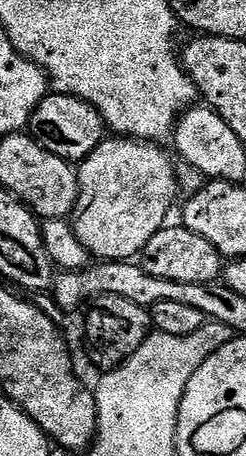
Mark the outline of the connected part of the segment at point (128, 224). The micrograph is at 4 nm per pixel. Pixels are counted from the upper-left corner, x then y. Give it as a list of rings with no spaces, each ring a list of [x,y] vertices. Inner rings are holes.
[[[105,137],[79,164],[80,196],[70,222],[78,241],[86,245],[93,257],[100,261],[132,261],[143,252],[144,246],[169,222],[172,202],[180,191],[180,179],[172,159],[156,141],[141,141],[127,137]]]

